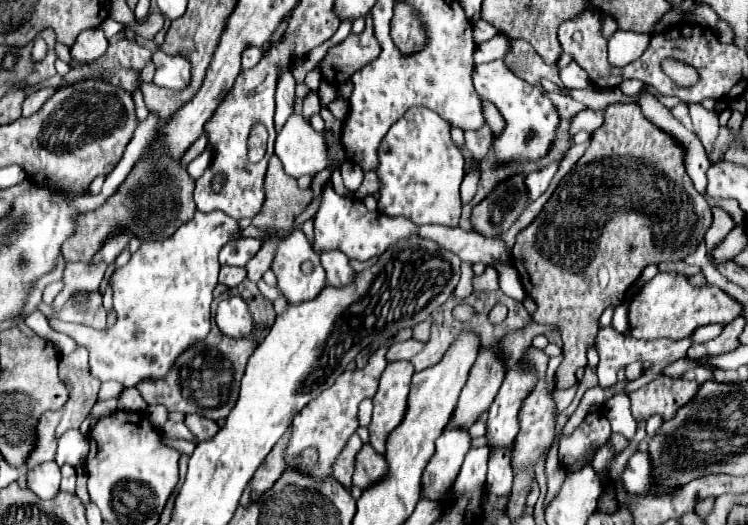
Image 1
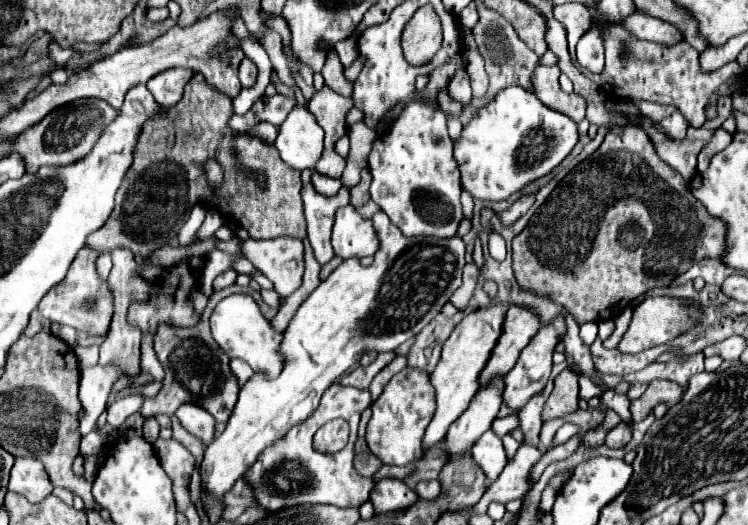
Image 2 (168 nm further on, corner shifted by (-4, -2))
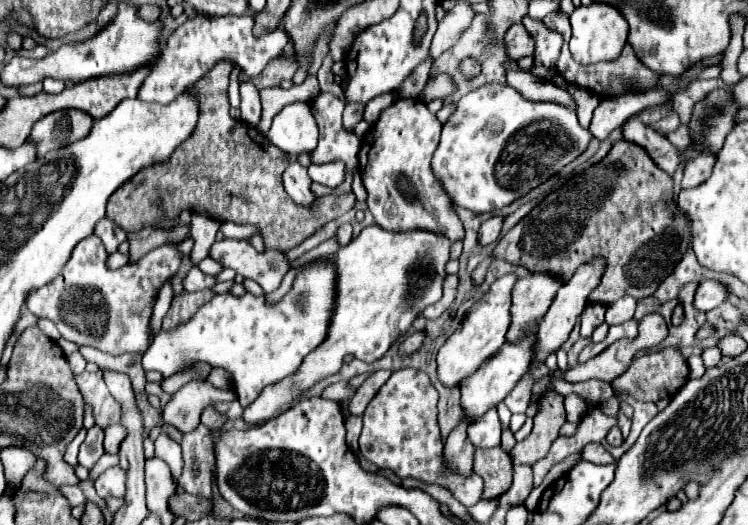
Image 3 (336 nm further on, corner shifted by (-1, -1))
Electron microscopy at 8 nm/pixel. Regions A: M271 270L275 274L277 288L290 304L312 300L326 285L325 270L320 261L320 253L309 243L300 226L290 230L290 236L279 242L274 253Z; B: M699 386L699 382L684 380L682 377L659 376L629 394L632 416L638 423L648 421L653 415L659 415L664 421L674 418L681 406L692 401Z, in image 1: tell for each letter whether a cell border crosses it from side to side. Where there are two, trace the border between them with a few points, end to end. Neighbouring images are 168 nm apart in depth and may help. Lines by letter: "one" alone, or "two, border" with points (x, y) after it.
A: one
B: one

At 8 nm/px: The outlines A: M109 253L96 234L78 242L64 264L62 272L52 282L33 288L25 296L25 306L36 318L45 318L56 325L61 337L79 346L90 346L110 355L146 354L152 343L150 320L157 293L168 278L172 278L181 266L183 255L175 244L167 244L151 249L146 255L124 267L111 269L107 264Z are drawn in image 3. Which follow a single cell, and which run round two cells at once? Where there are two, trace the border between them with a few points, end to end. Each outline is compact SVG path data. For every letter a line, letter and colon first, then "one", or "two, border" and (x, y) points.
A: one

